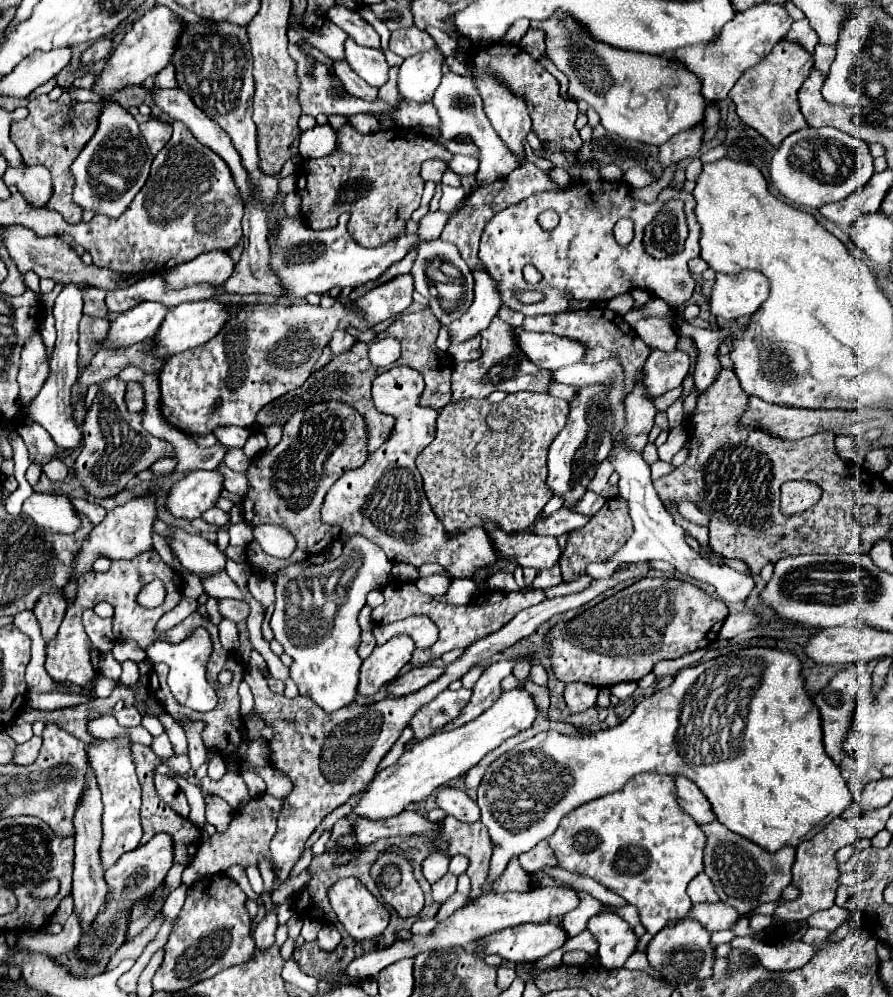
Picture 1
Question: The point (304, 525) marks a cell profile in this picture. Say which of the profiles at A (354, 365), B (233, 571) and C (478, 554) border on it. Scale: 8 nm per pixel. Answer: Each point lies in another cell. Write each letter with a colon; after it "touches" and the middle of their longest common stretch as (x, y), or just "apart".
A: touches (343, 402)
B: touches (249, 567)
C: touches (327, 493)

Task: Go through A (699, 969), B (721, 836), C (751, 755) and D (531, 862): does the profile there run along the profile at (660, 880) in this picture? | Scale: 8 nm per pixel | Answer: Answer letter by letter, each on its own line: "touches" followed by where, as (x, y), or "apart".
A: touches (668, 925)
B: touches (703, 846)
C: touches (606, 794)
D: touches (553, 852)

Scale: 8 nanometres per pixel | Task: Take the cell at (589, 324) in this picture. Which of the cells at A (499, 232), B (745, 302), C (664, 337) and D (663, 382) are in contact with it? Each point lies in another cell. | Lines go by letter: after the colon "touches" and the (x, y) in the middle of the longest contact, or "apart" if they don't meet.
A: touches (547, 313)
B: apart
C: touches (640, 338)
D: touches (645, 362)

